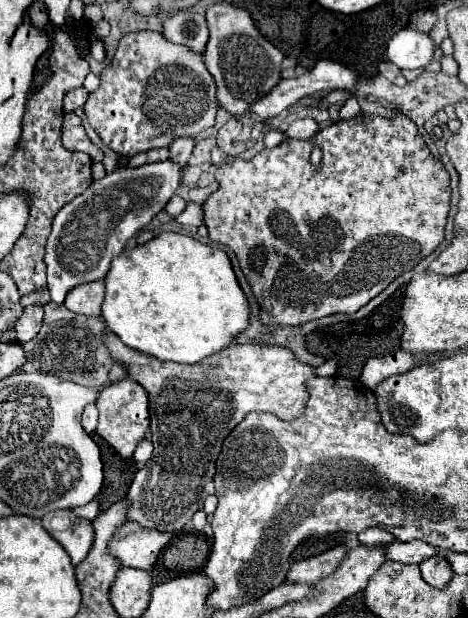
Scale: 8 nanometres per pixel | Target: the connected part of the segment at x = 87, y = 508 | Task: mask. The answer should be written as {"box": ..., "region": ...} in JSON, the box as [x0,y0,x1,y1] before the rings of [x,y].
{"box":[73,499,99,521],"region":[[[93,499],[91,503],[87,503],[87,505],[83,505],[83,507],[73,509],[73,513],[75,513],[75,515],[79,515],[79,517],[83,517],[83,519],[93,521],[93,519],[99,515],[99,501],[97,501],[97,499]]]}

